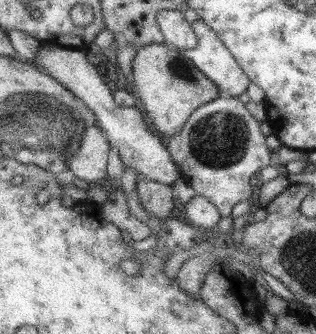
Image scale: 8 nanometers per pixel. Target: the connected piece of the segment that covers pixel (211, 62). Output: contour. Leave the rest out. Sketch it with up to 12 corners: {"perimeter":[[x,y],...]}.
{"perimeter":[[194,20],[194,49],[183,57],[221,95],[244,94],[251,81],[216,32]]}

